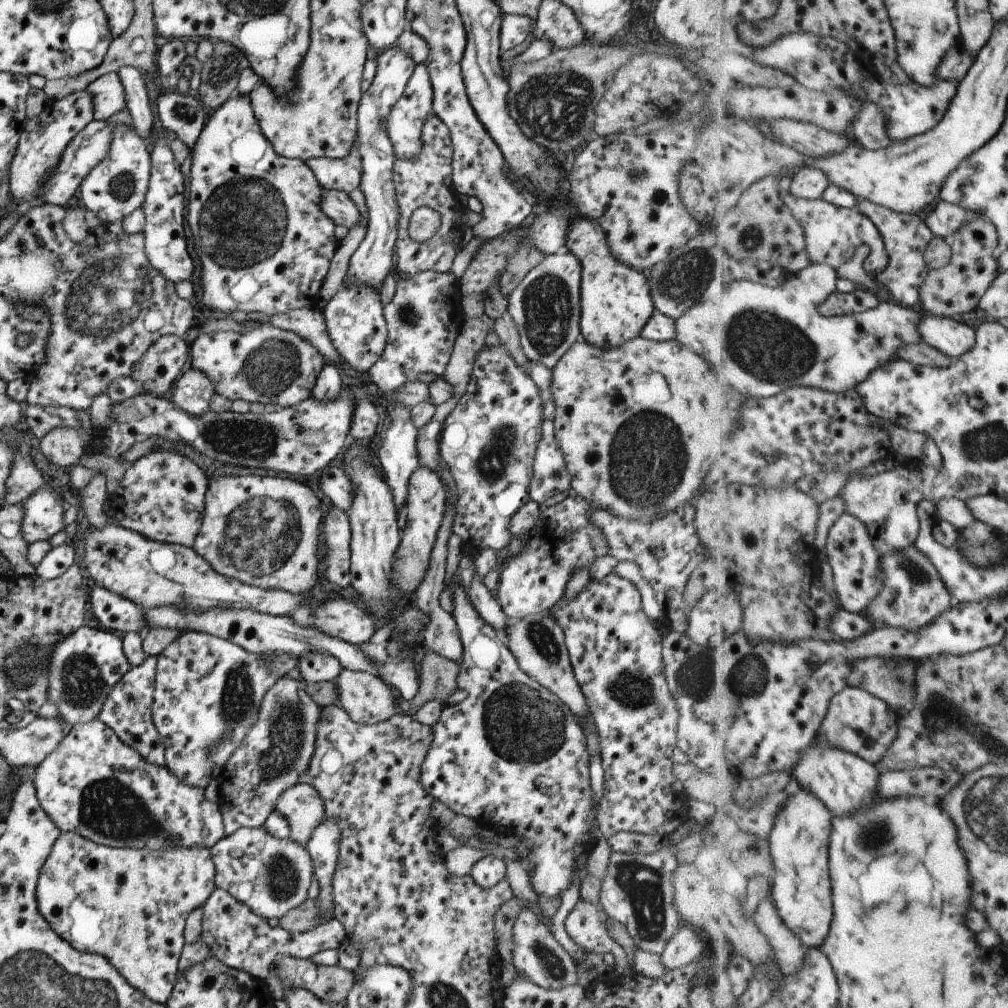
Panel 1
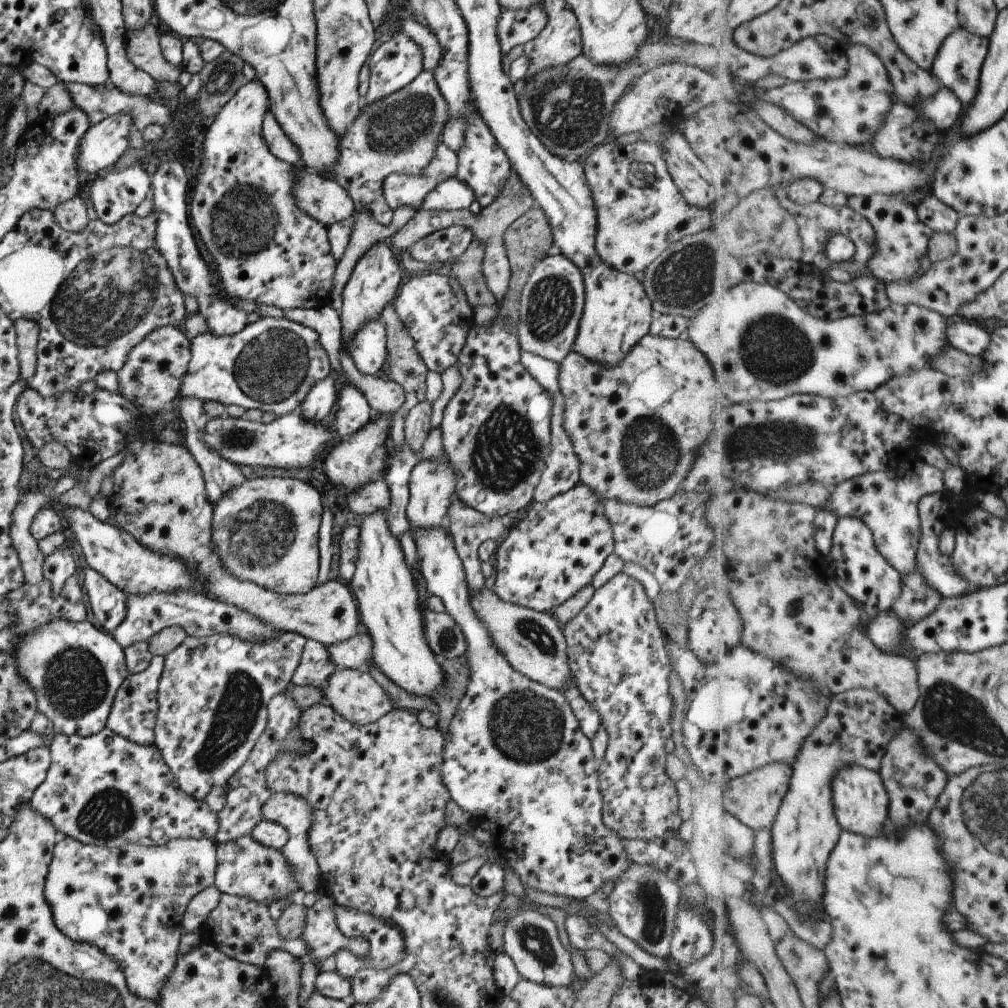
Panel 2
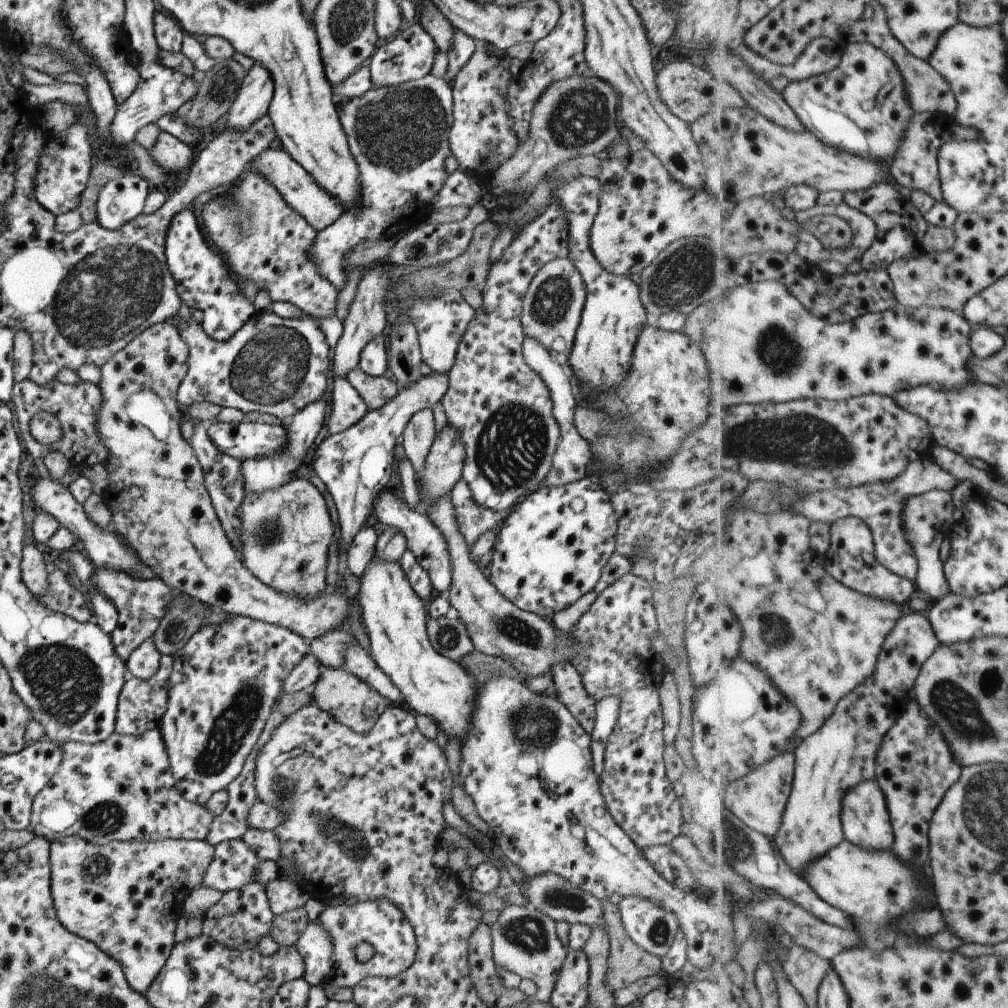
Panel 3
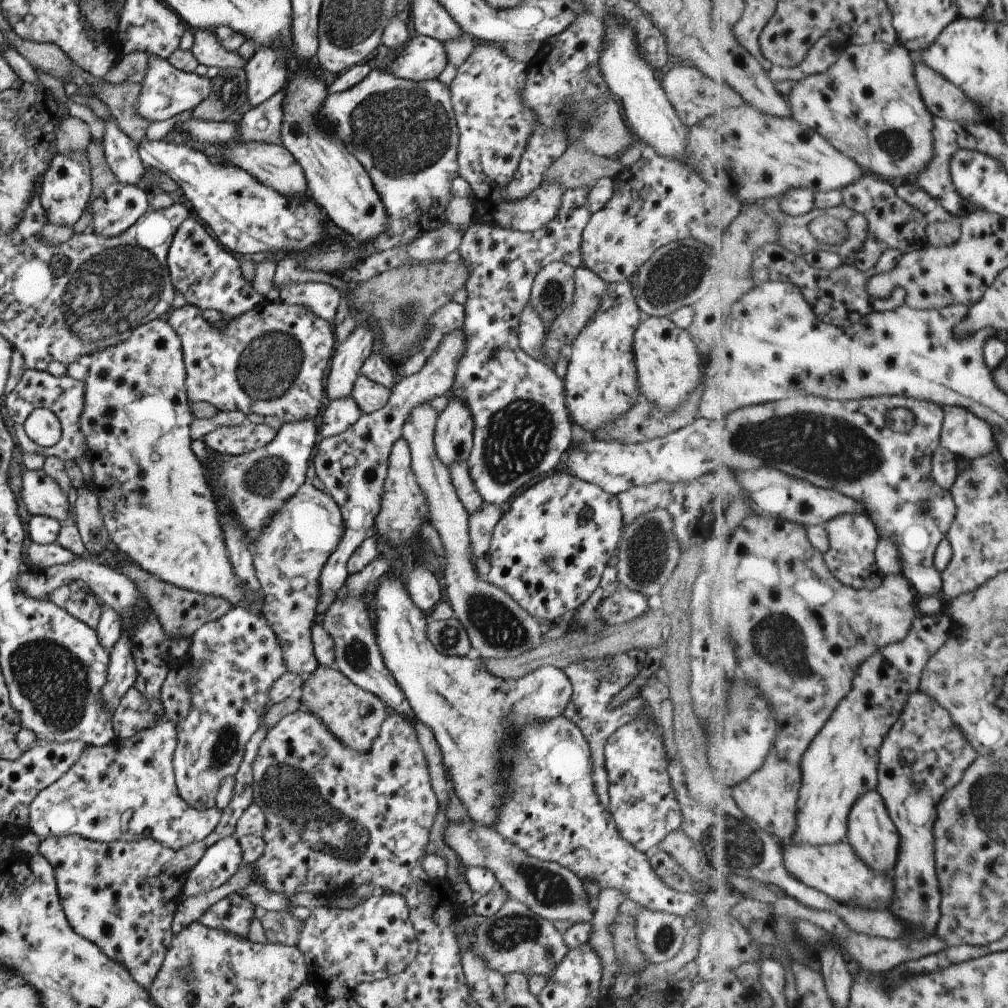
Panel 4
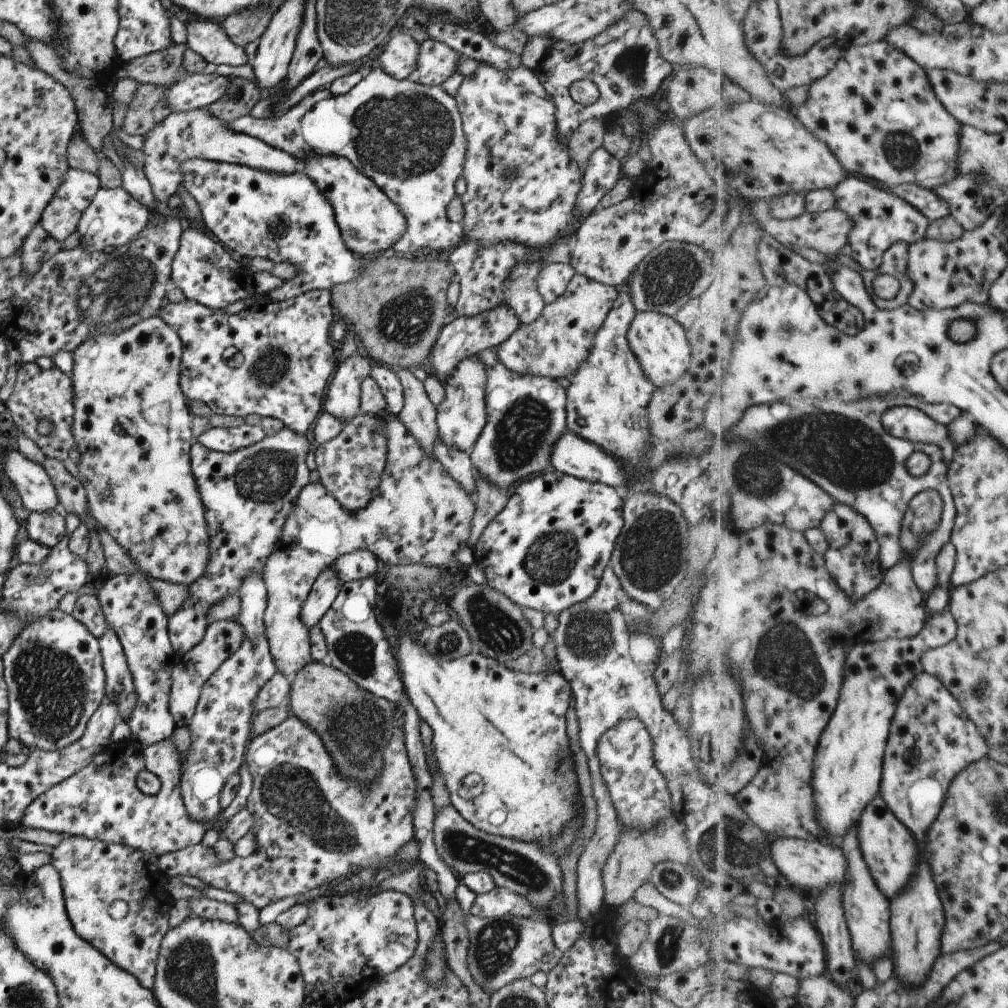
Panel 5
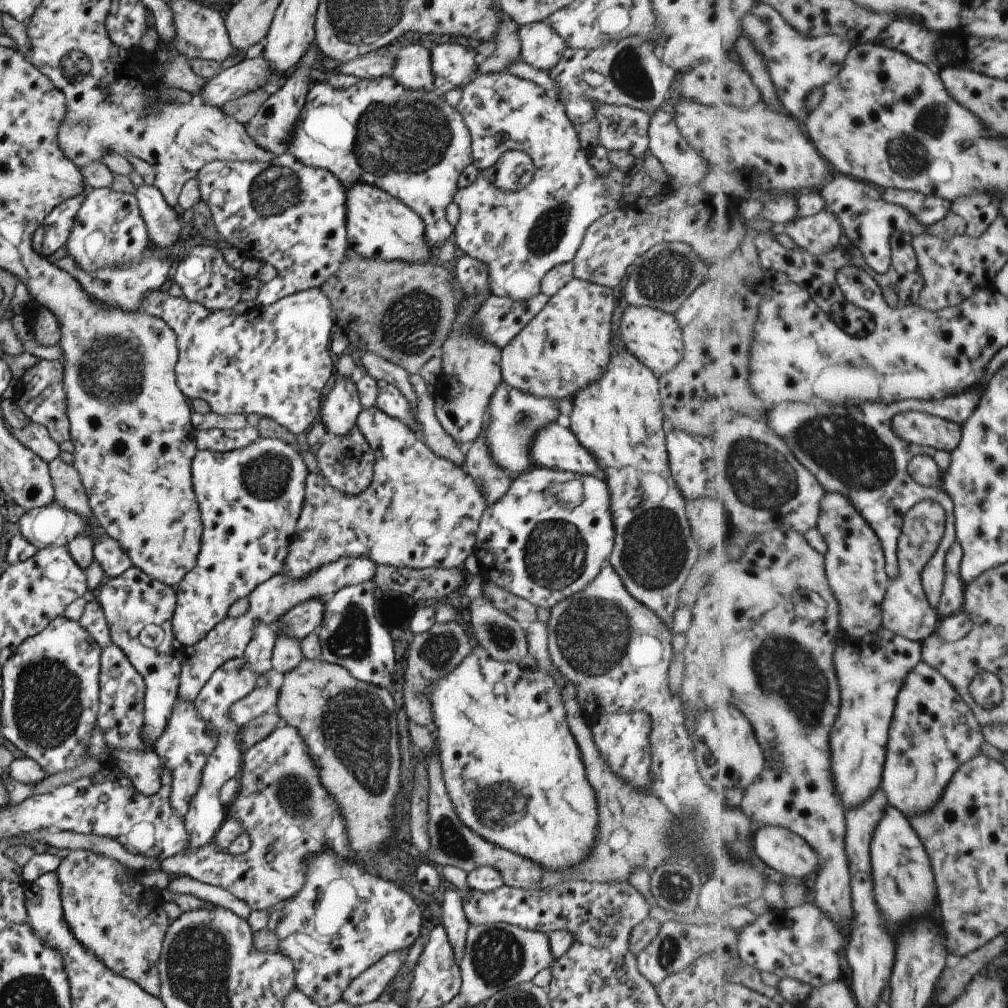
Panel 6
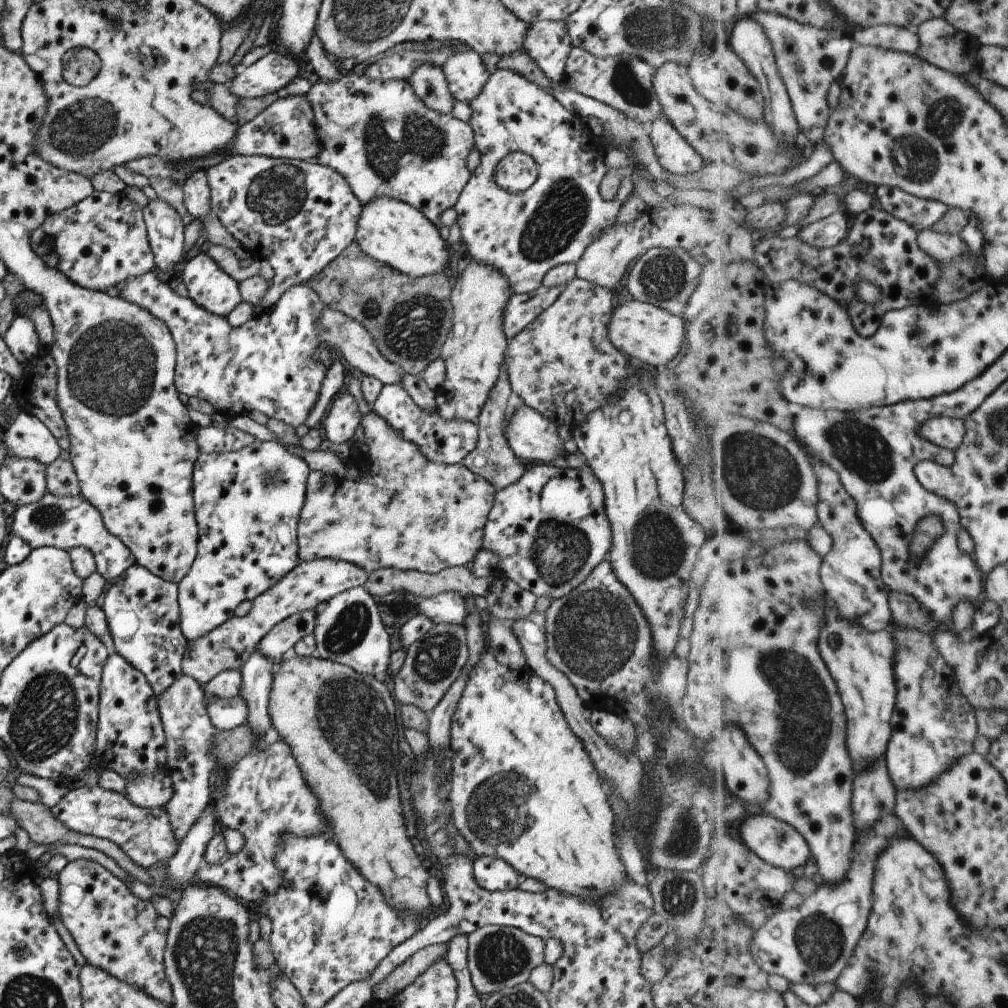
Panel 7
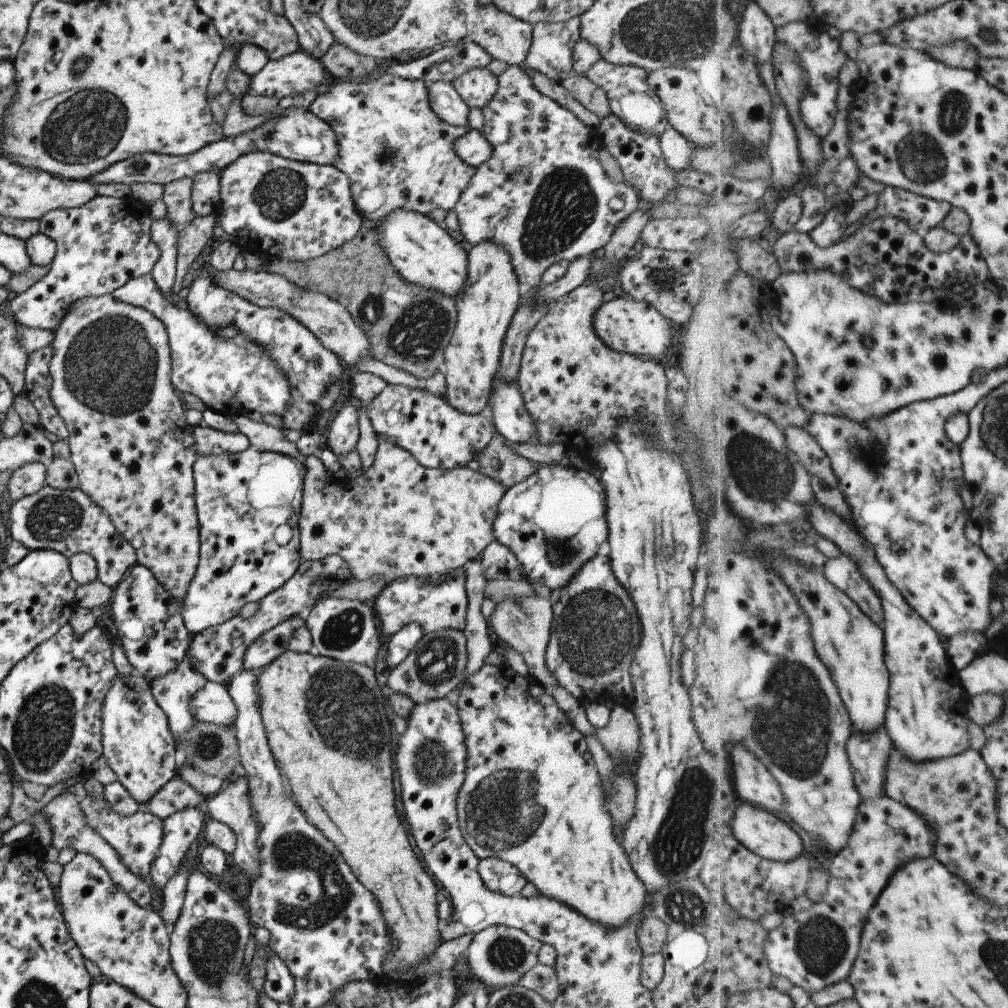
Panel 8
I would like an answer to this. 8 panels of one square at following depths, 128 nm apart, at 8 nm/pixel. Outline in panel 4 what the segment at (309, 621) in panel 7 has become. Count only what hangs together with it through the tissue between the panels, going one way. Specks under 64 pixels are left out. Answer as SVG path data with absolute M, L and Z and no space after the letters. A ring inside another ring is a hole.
M462 328L445 333L440 343L426 354L426 361L416 373L396 379L383 408L359 415L359 418L356 418L356 421L342 433L324 438L316 445L313 456L314 474L323 482L325 492L339 507L344 526L344 533L335 550L321 567L318 599L314 608L317 619L323 617L327 607L335 600L335 592L344 585L348 577L346 560L349 555L371 533L374 518L380 507L390 448L395 439L401 436L408 410L416 404L429 402L434 396L448 394L454 381L456 366L464 350L465 339ZM345 454L351 454L355 458L355 464L350 468L341 468L339 463Z

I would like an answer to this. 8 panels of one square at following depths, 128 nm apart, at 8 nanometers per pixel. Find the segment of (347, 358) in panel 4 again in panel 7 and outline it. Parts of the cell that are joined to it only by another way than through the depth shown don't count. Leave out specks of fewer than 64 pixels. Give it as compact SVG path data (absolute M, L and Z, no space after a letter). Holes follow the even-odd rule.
M343 390L330 402L329 410L321 420L325 438L331 445L350 442L360 425L361 416L355 399Z

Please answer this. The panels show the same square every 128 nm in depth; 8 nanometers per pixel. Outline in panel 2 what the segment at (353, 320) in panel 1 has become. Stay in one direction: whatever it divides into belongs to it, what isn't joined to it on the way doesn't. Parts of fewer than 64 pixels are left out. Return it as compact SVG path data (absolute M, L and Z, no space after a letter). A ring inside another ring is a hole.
M381 319L377 321L370 320L354 334L347 347L343 350L352 358L357 370L364 375L375 375L382 373L385 367L387 349L386 349L386 332Z

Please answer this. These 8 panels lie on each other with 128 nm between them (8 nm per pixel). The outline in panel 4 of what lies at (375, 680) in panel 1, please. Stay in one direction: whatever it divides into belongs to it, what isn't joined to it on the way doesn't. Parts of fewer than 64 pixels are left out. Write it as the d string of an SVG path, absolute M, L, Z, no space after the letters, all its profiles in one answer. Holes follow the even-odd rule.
M317 665L299 688L299 706L314 714L343 745L356 753L366 753L387 716L387 707L370 692L357 688L333 666Z

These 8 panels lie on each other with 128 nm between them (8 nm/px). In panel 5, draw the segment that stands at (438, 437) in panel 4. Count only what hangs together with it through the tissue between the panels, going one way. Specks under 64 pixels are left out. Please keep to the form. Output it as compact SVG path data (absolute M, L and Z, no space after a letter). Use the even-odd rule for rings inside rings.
M469 355L461 359L450 372L450 375L442 380L444 396L439 404L434 406L436 410L436 434L448 447L462 450L468 455L472 451L473 445L483 428L486 421L484 409L484 389L486 388L486 366L480 361L479 357Z

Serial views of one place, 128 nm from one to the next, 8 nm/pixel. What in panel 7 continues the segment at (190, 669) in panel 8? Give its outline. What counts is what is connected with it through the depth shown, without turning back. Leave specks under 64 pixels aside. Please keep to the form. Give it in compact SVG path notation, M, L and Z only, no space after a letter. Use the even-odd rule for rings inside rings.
M181 674L156 698L156 706L164 732L167 775L172 778L172 795L165 809L171 832L177 844L183 840L192 824L210 805L209 774L215 766L214 757L207 754L210 738L217 731L206 715L203 686L193 678Z

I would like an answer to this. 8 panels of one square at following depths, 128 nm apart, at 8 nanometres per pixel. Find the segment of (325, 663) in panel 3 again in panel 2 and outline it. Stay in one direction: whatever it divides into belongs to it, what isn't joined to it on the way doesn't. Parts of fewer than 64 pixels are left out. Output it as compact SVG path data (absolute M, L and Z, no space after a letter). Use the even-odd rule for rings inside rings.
M366 632L364 634L357 633L350 636L347 640L328 644L325 646L325 650L327 651L333 666L343 666L343 668L347 667L348 669L356 669L358 666L361 666L361 664L367 662L367 660L370 659L372 661L372 643Z

